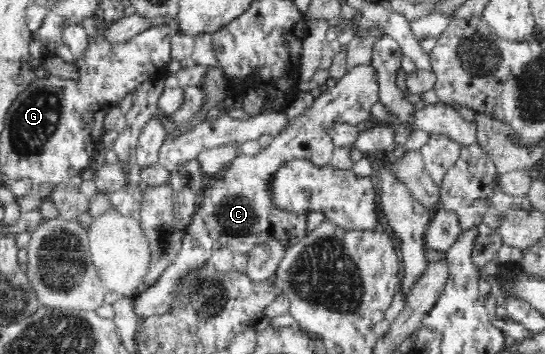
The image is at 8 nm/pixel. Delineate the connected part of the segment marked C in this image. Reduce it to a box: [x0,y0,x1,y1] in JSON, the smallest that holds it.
[131,61,379,321]

